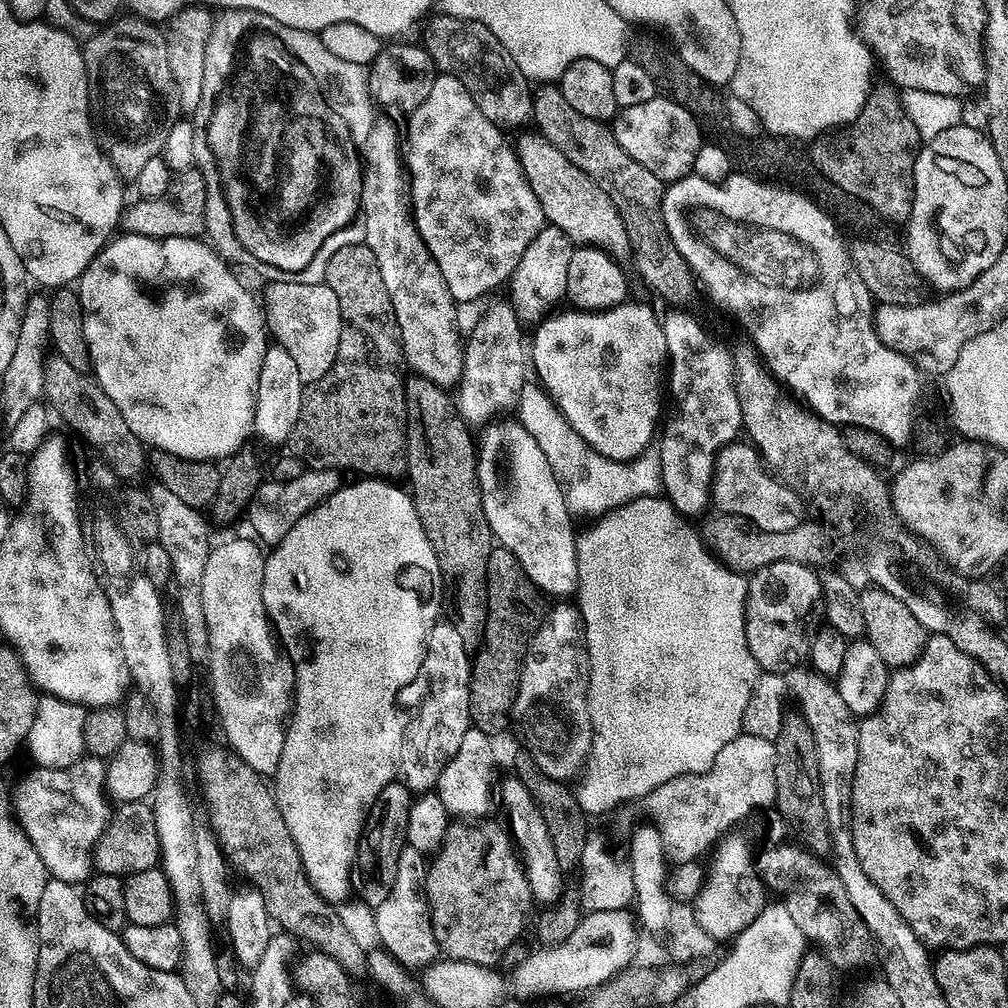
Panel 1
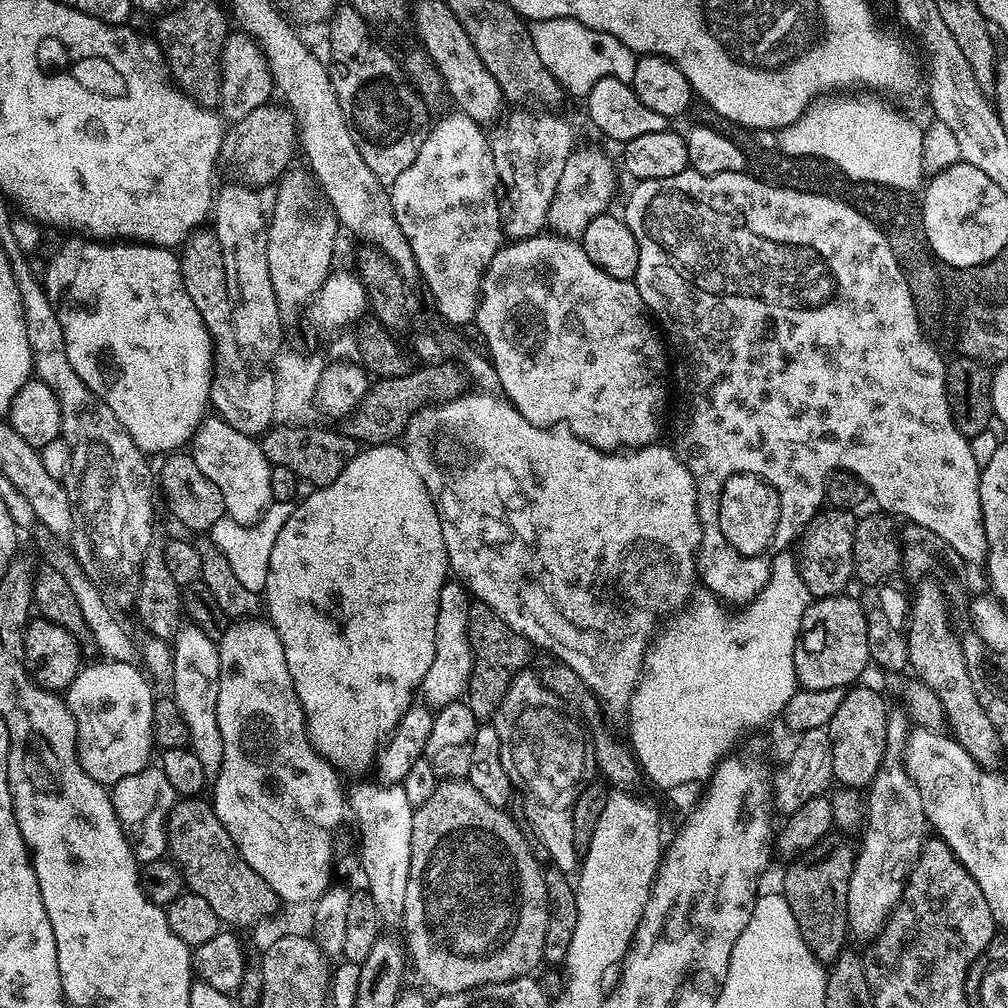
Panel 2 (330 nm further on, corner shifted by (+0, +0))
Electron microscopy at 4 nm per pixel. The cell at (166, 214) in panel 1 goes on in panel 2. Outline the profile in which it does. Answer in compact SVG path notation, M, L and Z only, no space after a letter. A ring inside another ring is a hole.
M269 102L258 106L258 110L235 121L225 131L220 146L220 160L236 160L235 183L261 190L267 184L275 185L289 171L288 163L291 162L292 152L298 144L298 125L291 111L277 104Z

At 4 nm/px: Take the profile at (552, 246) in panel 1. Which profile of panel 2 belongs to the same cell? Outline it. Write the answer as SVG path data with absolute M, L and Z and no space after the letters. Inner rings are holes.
M577 147L570 158L566 158L566 170L562 170L562 178L558 178L558 190L554 190L554 202L550 202L547 227L557 236L579 241L586 226L609 211L608 203L615 192L616 168L608 161L607 154L596 148Z

